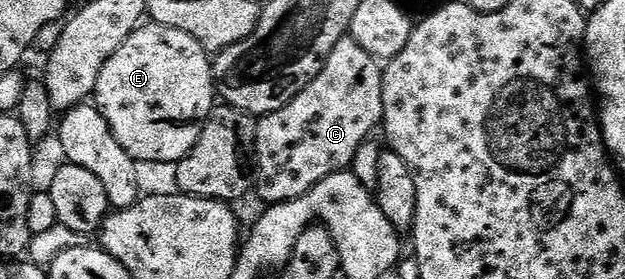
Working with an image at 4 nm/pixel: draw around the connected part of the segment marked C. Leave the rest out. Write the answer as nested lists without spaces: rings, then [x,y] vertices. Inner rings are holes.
[[[344,38],[338,42],[336,49],[332,49],[332,53],[327,57],[326,63],[320,69],[318,76],[294,100],[288,105],[284,105],[284,109],[276,109],[270,115],[261,116],[257,120],[256,126],[253,128],[256,195],[258,191],[259,197],[264,201],[263,204],[273,205],[299,199],[304,193],[311,191],[320,181],[324,181],[324,177],[328,177],[337,171],[347,170],[351,166],[353,159],[356,157],[357,150],[360,149],[362,143],[374,135],[374,130],[376,132],[379,130],[382,122],[382,73],[383,68],[380,66],[379,60],[373,59],[367,51],[360,49],[360,45],[354,39]]]

